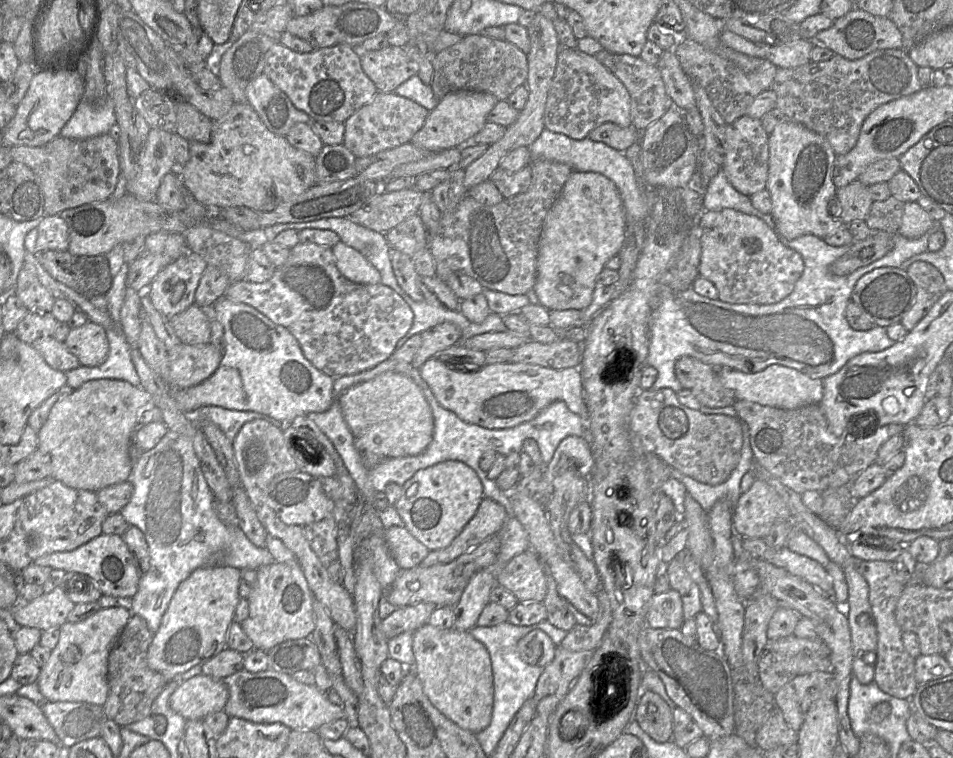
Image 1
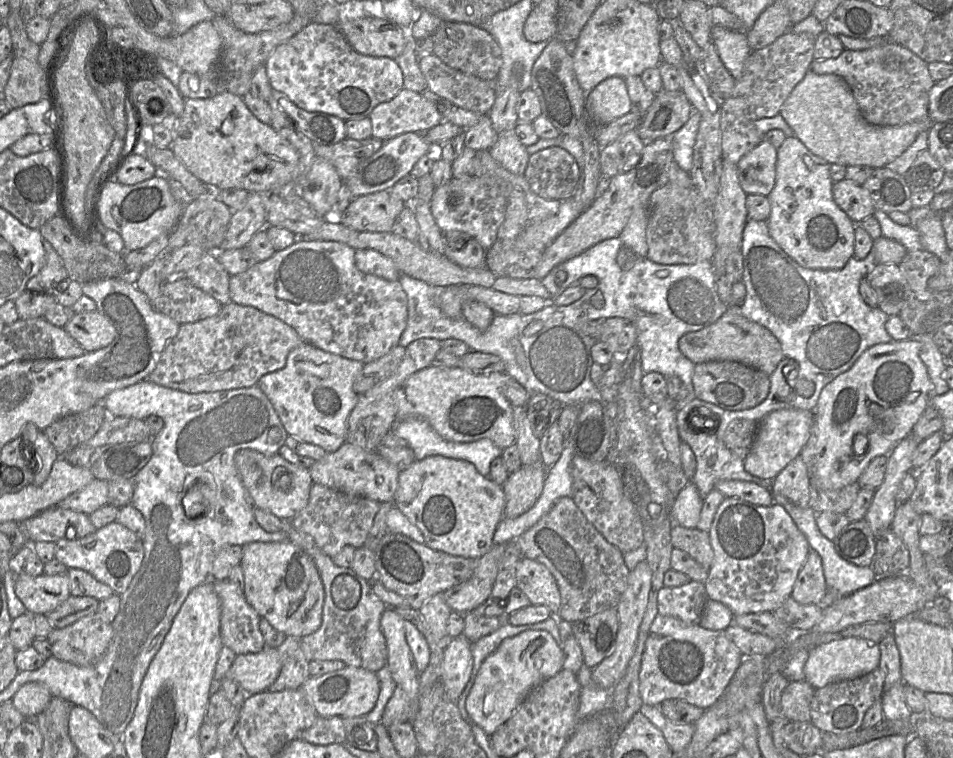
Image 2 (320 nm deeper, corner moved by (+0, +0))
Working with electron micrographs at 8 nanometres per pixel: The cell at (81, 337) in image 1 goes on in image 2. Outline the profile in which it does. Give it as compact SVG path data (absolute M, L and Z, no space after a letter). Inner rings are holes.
M97 310L75 313L63 328L86 353L105 348L116 337L115 327Z

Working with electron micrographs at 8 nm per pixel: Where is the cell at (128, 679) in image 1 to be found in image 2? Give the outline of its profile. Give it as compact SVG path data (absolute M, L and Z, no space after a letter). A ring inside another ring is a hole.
M98 612L63 628L53 628L47 637L53 657L78 666L98 662L107 651L113 627Z

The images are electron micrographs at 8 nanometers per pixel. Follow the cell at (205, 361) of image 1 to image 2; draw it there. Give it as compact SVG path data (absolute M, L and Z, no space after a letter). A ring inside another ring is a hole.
M230 301L213 317L180 324L178 333L164 347L148 380L186 393L247 388L257 385L262 376L282 369L286 364L289 352L302 343L303 340L298 333L280 319L254 307Z

